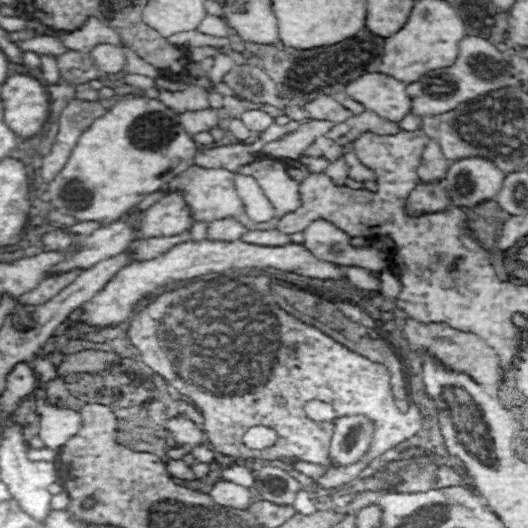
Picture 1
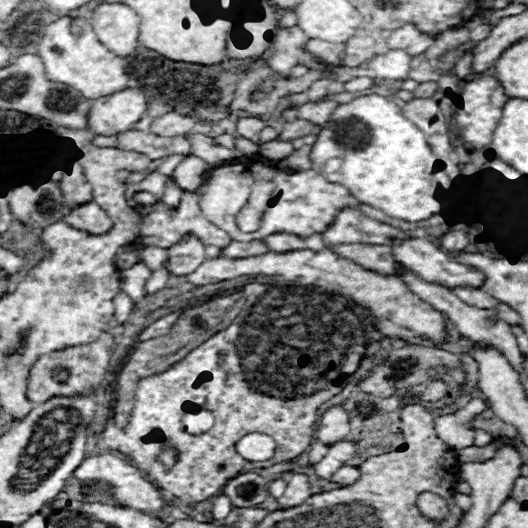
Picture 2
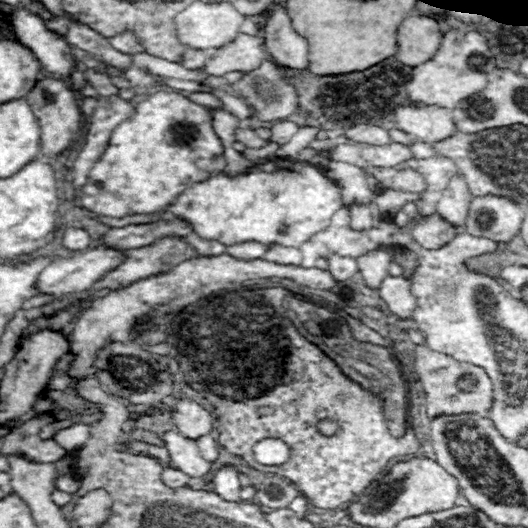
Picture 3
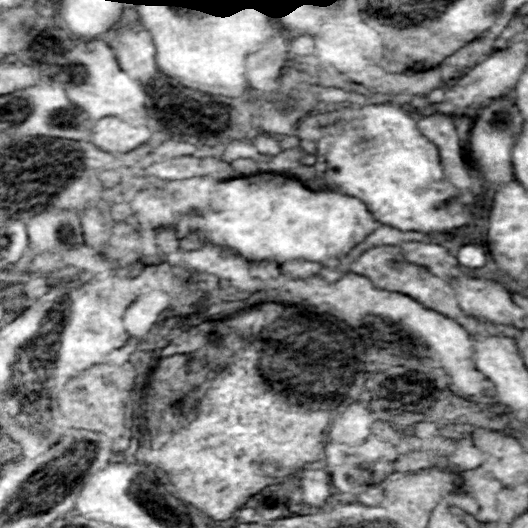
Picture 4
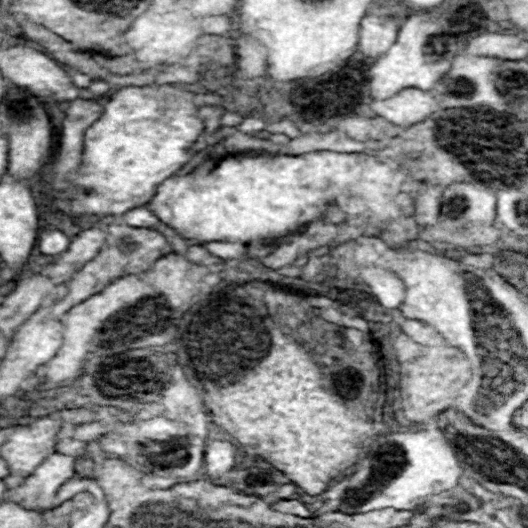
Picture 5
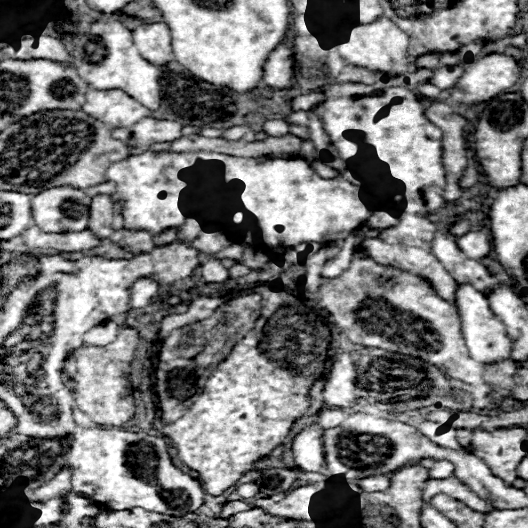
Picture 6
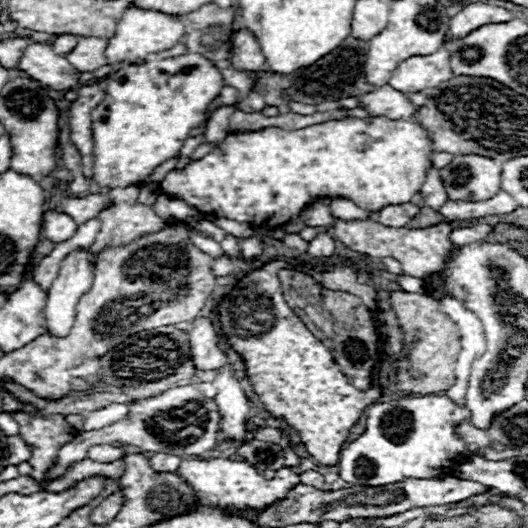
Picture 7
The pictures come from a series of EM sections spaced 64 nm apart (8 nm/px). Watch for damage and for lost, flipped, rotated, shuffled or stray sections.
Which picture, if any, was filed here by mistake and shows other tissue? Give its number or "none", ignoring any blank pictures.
none

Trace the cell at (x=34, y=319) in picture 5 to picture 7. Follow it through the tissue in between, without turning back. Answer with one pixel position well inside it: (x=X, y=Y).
(x=77, y=276)

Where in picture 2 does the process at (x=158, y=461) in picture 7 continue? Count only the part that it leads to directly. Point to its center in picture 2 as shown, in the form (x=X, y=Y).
(x=346, y=476)

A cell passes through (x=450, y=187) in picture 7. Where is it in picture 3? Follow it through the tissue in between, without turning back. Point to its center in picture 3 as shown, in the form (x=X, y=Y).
(x=494, y=218)

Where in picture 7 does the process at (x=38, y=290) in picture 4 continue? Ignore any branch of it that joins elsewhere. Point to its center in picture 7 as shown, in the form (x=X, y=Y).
(x=462, y=237)

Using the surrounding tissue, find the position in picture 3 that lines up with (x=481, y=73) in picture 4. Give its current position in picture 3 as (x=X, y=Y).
(x=70, y=55)

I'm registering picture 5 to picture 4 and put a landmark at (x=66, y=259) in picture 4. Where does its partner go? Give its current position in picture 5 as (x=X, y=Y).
(x=459, y=227)

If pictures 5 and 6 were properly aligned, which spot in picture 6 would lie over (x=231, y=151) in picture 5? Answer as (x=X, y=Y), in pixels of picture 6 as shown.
(x=296, y=151)

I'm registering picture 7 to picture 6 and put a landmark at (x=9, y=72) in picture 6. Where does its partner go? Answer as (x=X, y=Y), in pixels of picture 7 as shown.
(x=518, y=34)

